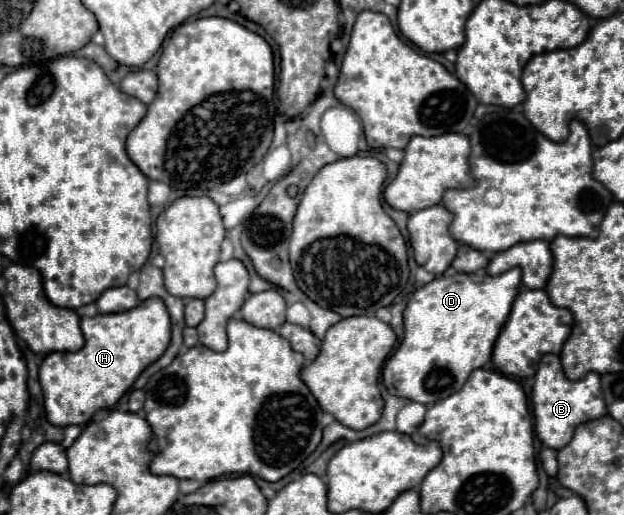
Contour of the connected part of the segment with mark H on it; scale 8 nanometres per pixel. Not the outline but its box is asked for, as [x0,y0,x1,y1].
[39,298,171,426]

